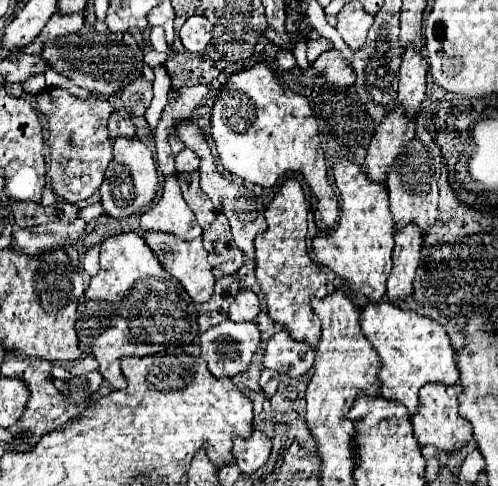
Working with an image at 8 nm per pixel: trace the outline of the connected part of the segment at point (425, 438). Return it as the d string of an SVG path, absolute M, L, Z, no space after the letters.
M439 382L433 384L425 384L419 390L419 410L411 416L411 424L415 430L415 438L421 446L435 446L439 450L451 452L457 450L461 446L465 446L471 440L471 424L459 416L457 412L457 394L461 392L461 386L445 386Z

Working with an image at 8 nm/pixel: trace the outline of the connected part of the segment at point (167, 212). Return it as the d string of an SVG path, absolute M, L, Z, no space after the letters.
M171 174L163 182L161 198L141 214L141 230L143 232L169 232L183 240L193 240L201 236L201 226L195 220L195 214L185 204L177 174Z

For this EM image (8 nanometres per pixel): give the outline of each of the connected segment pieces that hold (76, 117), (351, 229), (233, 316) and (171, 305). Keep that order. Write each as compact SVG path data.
M63 88L43 90L41 94L37 94L37 104L49 126L47 146L51 152L49 176L53 192L71 204L87 200L103 184L105 168L111 162L113 144L107 134L107 122L109 116L113 114L113 106L97 96L89 98L71 96Z
M345 158L333 164L333 176L341 194L341 216L331 232L313 238L313 252L323 266L345 278L357 294L379 302L385 296L385 282L392 269L394 249L395 228L387 186L369 180L355 160Z
M241 288L241 292L235 296L231 308L229 308L229 320L233 322L247 322L247 320L257 320L257 314L261 310L259 298L255 292Z
M127 232L119 236L111 236L101 244L101 258L99 258L99 272L91 278L89 288L85 290L85 302L79 306L77 312L77 334L79 340L93 352L99 362L99 372L103 378L117 390L127 386L125 376L121 374L119 362L123 356L147 356L167 350L169 346L183 346L193 344L199 336L197 328L197 306L189 300L189 294L181 288L181 282L169 276L145 240L139 234Z

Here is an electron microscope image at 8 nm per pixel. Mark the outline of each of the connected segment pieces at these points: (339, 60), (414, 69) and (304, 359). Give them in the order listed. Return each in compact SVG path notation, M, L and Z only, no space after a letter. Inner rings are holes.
M327 50L323 52L315 62L313 70L321 76L325 76L335 86L351 86L355 82L355 72L351 64L341 56L339 50Z
M413 46L403 52L403 62L399 70L399 100L409 108L409 116L417 114L419 104L425 98L427 62Z
M279 330L267 342L265 350L265 368L287 374L289 378L299 378L307 374L315 360L315 348L303 342L297 342L289 336L287 330Z

